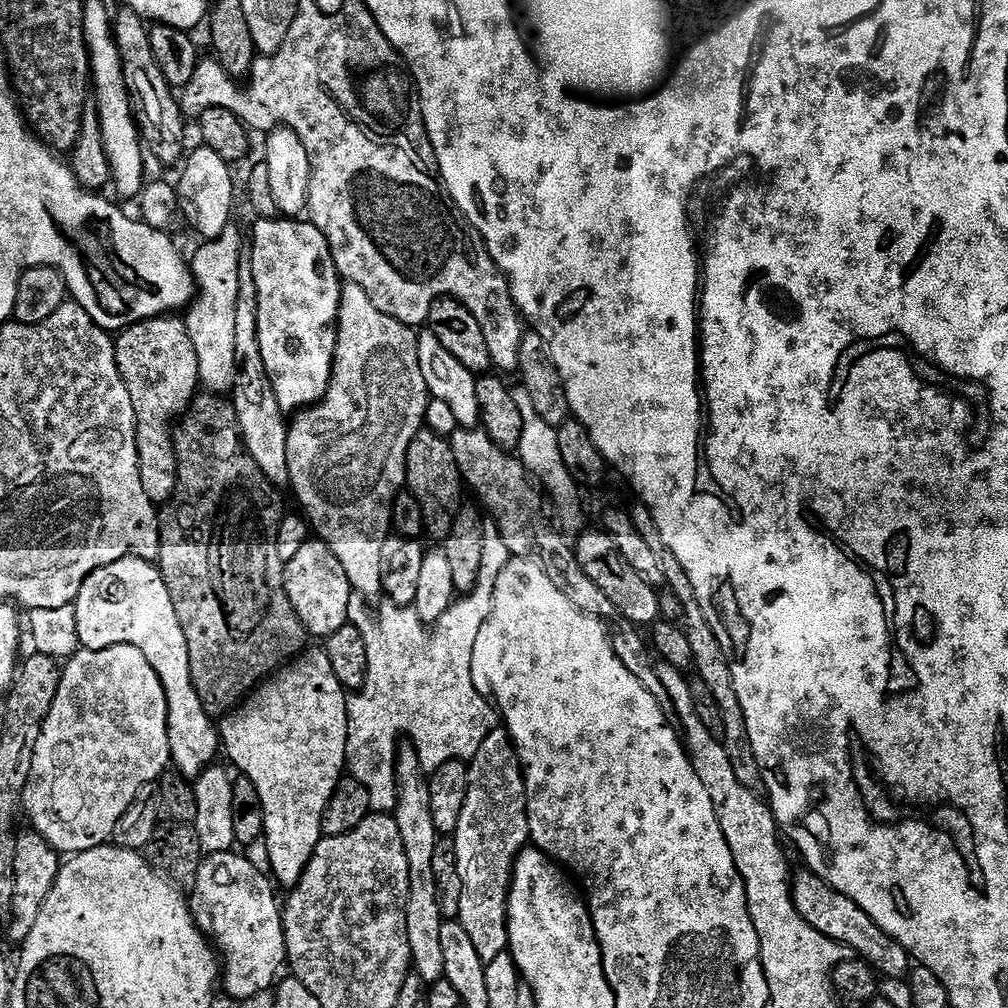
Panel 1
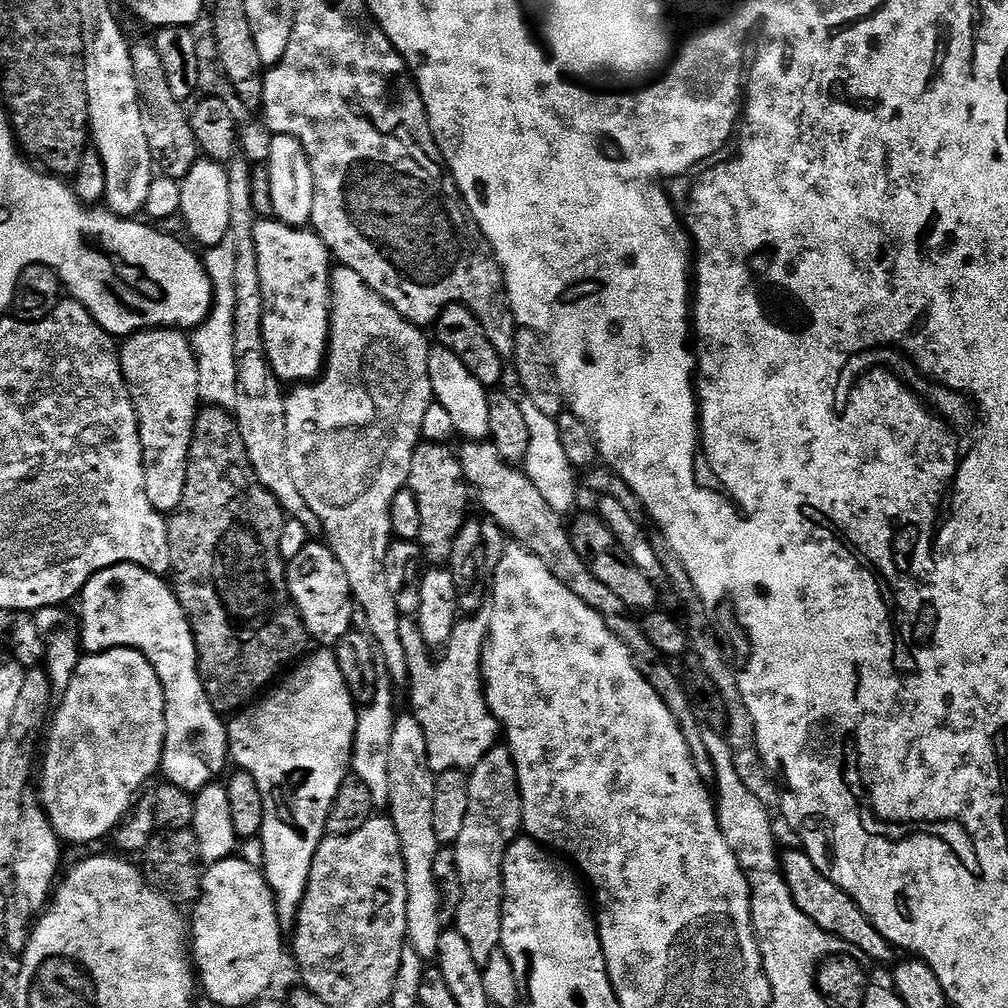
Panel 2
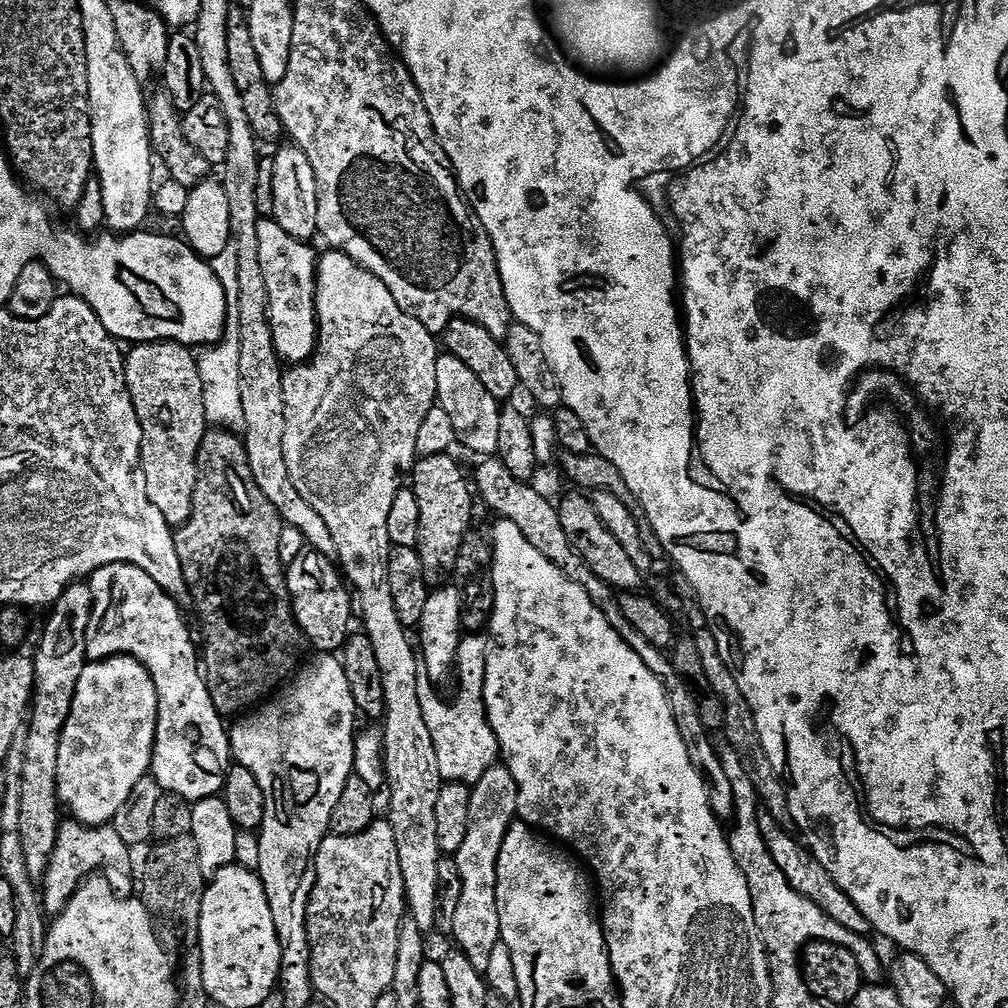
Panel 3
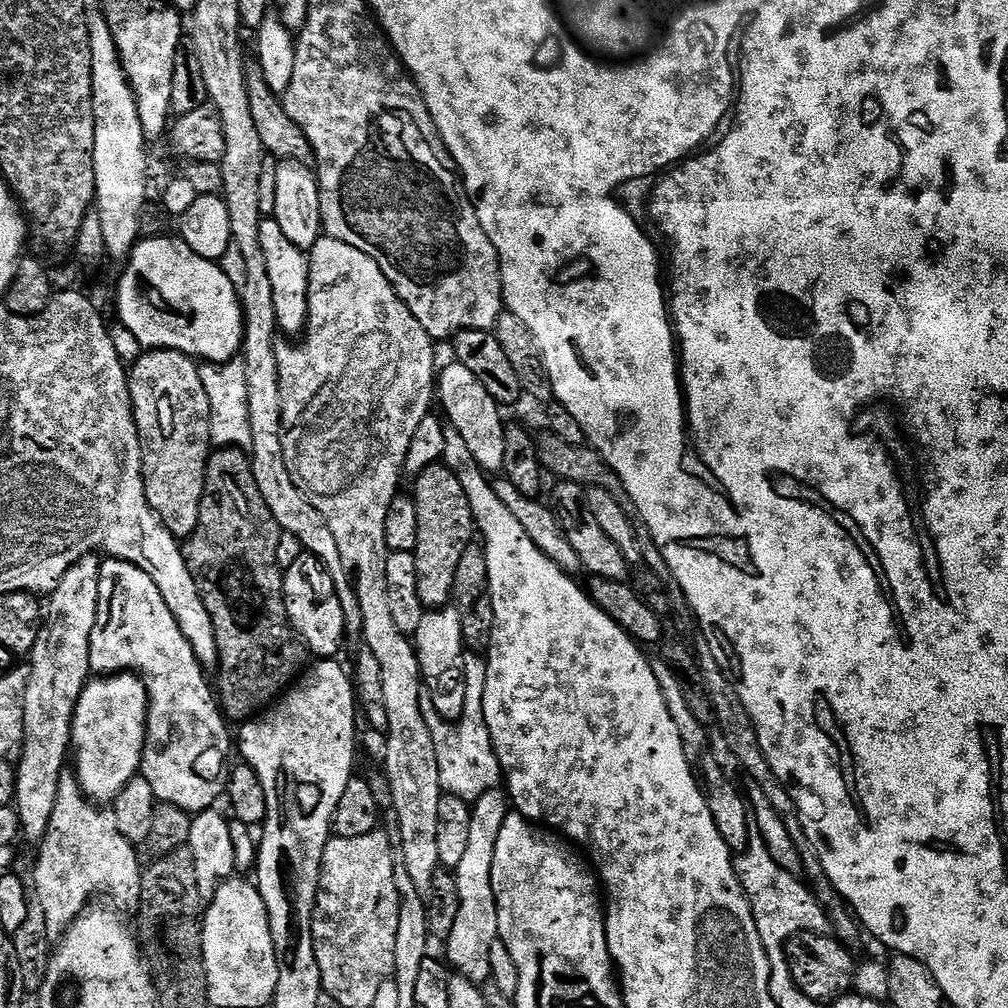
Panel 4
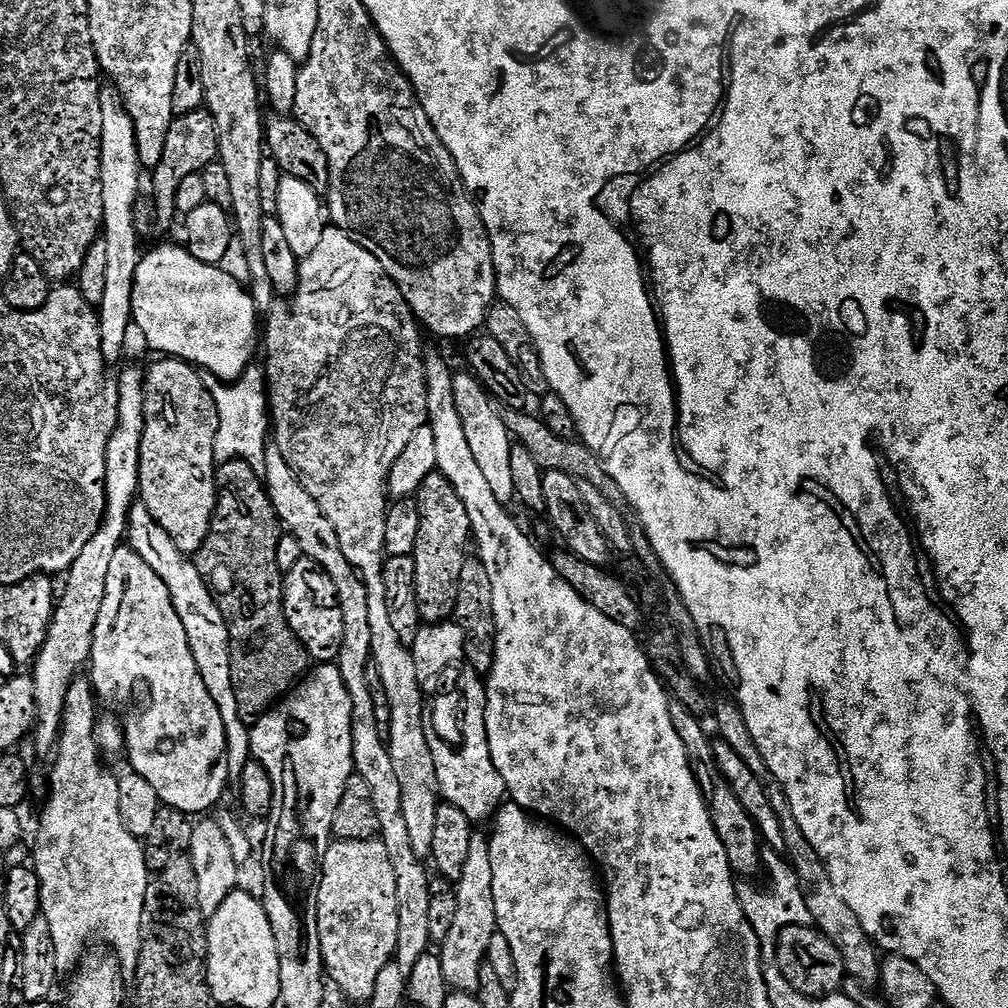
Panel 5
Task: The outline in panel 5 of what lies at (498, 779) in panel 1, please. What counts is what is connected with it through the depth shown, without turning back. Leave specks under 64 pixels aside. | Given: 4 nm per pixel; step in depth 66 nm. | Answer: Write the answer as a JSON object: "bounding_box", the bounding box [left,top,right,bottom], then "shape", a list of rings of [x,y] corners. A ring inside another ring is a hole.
{"bounding_box":[438,835,498,993],"shape":[[[473,835],[470,842],[470,855],[466,866],[462,866],[462,878],[455,881],[458,911],[454,917],[454,927],[450,930],[446,942],[439,945],[438,955],[442,962],[442,971],[446,973],[446,982],[454,992],[479,993],[482,966],[488,958],[490,938],[498,934],[496,915],[494,914],[494,870],[490,870],[490,850],[488,836]]]}

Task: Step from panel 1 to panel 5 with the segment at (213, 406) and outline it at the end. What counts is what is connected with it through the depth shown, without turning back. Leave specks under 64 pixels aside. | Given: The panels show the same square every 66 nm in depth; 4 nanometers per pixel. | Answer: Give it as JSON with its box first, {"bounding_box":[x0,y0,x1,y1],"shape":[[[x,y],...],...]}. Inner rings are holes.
{"bounding_box":[194,460,310,726],"shape":[[[244,460],[223,461],[216,469],[216,494],[216,513],[212,515],[210,534],[200,551],[195,553],[194,563],[216,597],[218,610],[222,610],[222,618],[230,634],[230,674],[234,678],[238,714],[245,724],[251,726],[309,675],[310,657],[302,642],[290,630],[284,613],[285,573],[278,570],[278,542],[282,525],[276,517],[261,473],[255,472]]]}

